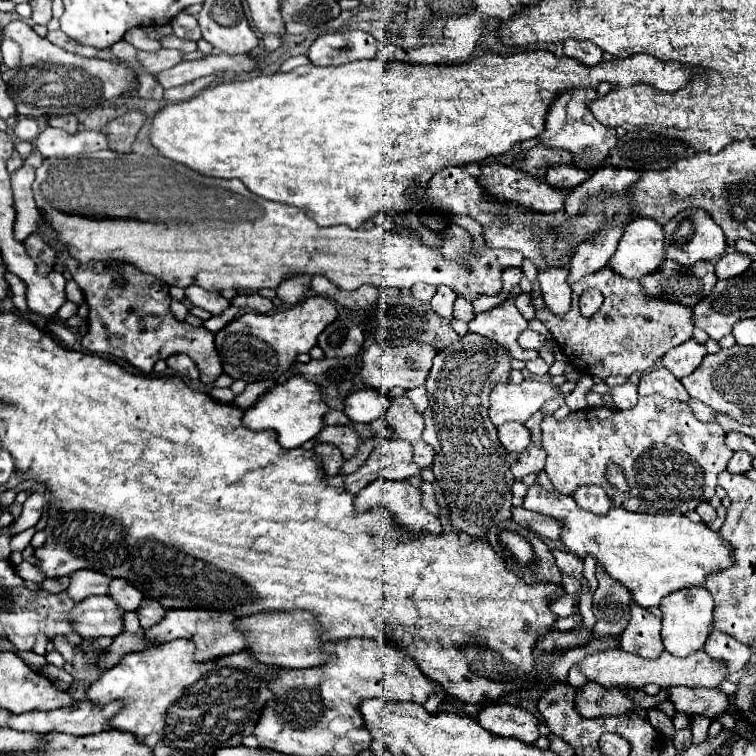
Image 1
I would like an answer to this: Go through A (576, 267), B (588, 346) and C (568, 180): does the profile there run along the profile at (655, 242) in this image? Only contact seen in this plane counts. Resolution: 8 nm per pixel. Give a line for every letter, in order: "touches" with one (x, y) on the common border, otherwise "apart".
A: touches (617, 244)
B: touches (621, 274)
C: apart

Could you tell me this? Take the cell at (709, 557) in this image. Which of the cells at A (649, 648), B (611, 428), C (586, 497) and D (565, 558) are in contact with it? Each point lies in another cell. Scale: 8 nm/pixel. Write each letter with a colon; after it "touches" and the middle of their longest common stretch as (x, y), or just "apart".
A: touches (639, 604)
B: touches (647, 512)
C: touches (588, 510)
D: touches (573, 553)

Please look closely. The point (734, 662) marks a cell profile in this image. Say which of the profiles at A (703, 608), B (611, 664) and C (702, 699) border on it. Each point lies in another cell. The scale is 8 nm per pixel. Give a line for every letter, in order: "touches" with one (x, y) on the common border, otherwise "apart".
A: touches (707, 639)
B: touches (717, 659)
C: apart

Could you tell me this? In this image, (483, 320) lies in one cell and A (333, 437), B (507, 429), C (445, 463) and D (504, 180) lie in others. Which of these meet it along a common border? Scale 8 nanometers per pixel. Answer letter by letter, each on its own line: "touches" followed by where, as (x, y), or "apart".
A: apart
B: apart
C: touches (493, 341)
D: apart

